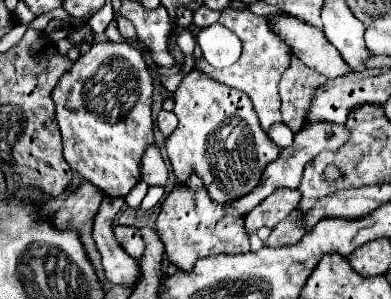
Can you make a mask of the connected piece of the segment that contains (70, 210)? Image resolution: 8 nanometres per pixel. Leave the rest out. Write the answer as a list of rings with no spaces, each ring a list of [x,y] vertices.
[[[82,181],[78,185],[78,189],[74,193],[70,193],[64,199],[62,207],[56,211],[54,225],[56,227],[70,227],[70,229],[76,229],[80,233],[84,249],[86,249],[100,281],[104,283],[106,279],[102,275],[102,263],[98,259],[98,249],[94,245],[94,239],[92,239],[92,225],[94,225],[94,217],[98,213],[102,199],[104,199],[104,195],[102,195],[102,191],[98,191],[98,187],[94,187],[88,181]]]

